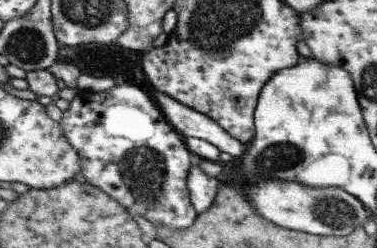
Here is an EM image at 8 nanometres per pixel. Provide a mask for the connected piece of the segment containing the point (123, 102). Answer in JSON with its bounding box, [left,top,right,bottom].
[59,85,198,229]

